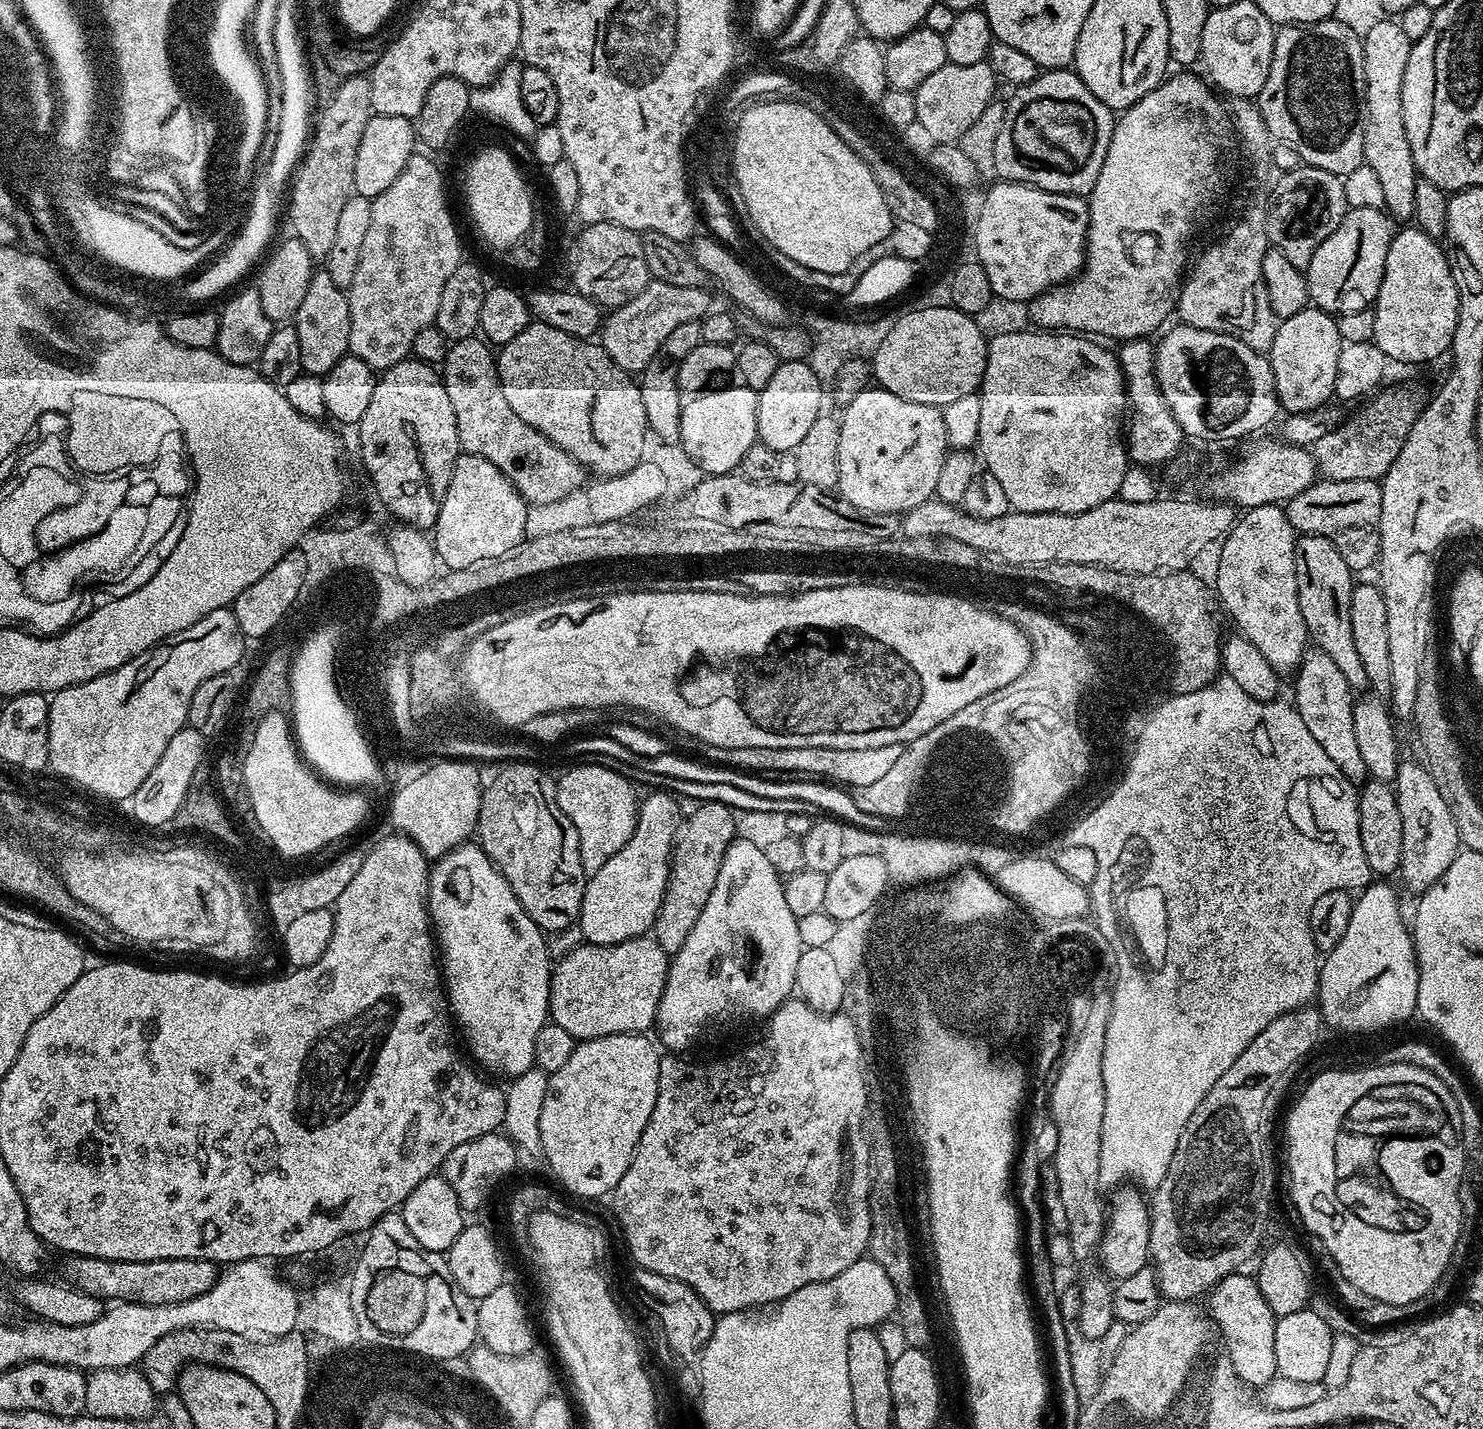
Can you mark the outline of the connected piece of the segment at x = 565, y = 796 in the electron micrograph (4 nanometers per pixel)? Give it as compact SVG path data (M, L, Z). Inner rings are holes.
M607 763L581 764L572 766L569 772L558 776L556 783L557 804L574 824L581 848L581 862L585 873L602 870L626 842L636 833L638 795L633 781ZM610 767L610 768L607 768Z

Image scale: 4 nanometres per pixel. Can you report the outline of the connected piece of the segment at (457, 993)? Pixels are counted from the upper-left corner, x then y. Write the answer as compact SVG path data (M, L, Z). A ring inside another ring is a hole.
M465 842L450 849L431 865L428 915L442 957L442 983L448 1007L459 1031L461 1028L468 1035L471 1059L481 1069L489 1068L505 1078L526 1074L526 1070L536 1063L534 1041L538 1038L538 1030L550 1020L548 999L554 960L548 957L550 949L545 933L529 918L510 888L510 882L476 842Z

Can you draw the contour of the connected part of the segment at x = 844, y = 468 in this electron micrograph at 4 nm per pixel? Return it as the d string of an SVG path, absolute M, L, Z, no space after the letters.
M865 386L849 404L843 405L838 434L838 495L858 510L878 514L903 514L933 499L938 486L938 473L950 451L948 424L939 407L922 402L906 402L898 394L879 386Z

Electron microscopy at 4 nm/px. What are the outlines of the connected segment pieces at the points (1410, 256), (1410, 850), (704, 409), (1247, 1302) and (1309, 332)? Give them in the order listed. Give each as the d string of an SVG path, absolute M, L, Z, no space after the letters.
M1404 226L1404 228L1395 233L1390 242L1390 250L1386 254L1386 270L1382 278L1382 286L1376 295L1376 302L1374 311L1376 317L1374 318L1374 343L1378 346L1378 350L1382 350L1382 354L1388 356L1389 361L1400 364L1424 364L1427 360L1436 360L1440 355L1447 353L1452 346L1452 339L1454 338L1454 326L1458 322L1458 290L1456 283L1452 277L1452 265L1450 263L1450 256L1447 251L1440 249L1441 241L1435 236L1428 236L1418 227Z
M1401 759L1394 787L1402 818L1402 862L1398 876L1399 879L1404 879L1404 884L1410 891L1423 894L1436 885L1438 878L1442 878L1446 870L1450 870L1450 862L1454 862L1462 845L1453 815L1419 759Z
M735 386L736 388L720 388L717 392L705 390L684 400L684 409L680 419L679 445L693 461L701 473L709 476L726 476L739 469L742 458L746 458L746 450L757 443L758 437L758 393L752 388Z
M1243 1271L1233 1272L1231 1276L1226 1276L1217 1282L1207 1293L1206 1312L1212 1323L1216 1325L1221 1337L1226 1341L1226 1351L1237 1376L1245 1385L1263 1386L1269 1384L1278 1375L1274 1358L1274 1338L1278 1318L1272 1313L1270 1306L1266 1306L1266 1298L1262 1298L1262 1290L1256 1285L1255 1279L1251 1275L1244 1275Z
M1303 308L1298 314L1285 316L1277 323L1270 359L1276 396L1285 413L1313 412L1333 399L1341 347L1336 317L1331 312L1323 312L1321 308Z

